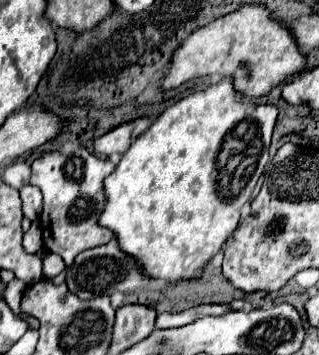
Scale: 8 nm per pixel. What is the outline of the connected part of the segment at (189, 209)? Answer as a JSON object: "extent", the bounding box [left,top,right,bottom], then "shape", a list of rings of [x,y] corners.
{"extent":[100,78,278,282],"shape":[[[222,78],[218,84],[212,84],[200,92],[194,92],[182,100],[178,100],[176,104],[168,106],[156,120],[154,124],[138,136],[138,140],[134,140],[134,144],[130,144],[130,148],[124,152],[120,164],[116,166],[116,170],[106,178],[106,196],[108,196],[108,204],[100,216],[100,224],[114,230],[116,232],[116,238],[120,242],[120,248],[134,256],[140,266],[144,268],[144,272],[152,278],[158,278],[158,280],[170,280],[170,282],[176,282],[176,280],[188,280],[188,278],[196,278],[200,276],[202,272],[202,266],[222,248],[226,236],[230,232],[234,232],[234,228],[238,226],[240,222],[240,212],[242,212],[242,206],[250,200],[252,192],[254,192],[254,186],[260,178],[260,174],[264,172],[264,166],[268,162],[268,148],[270,148],[270,138],[272,138],[272,130],[274,130],[274,124],[276,124],[276,118],[278,118],[278,108],[272,106],[272,104],[246,104],[244,102],[244,94],[238,92],[234,88],[234,78]]]}

